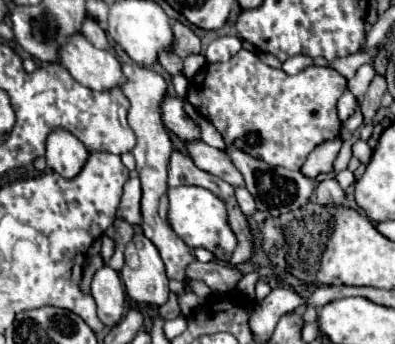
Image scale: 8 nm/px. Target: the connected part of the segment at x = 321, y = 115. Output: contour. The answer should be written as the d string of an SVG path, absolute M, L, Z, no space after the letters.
M240 49L230 61L204 65L188 87L188 101L206 117L216 131L224 137L226 147L236 147L254 159L262 159L272 167L286 167L298 171L306 157L320 145L340 135L340 119L336 113L336 101L346 91L346 79L332 67L306 67L298 75L286 75L282 69L274 69L258 59L256 53Z

